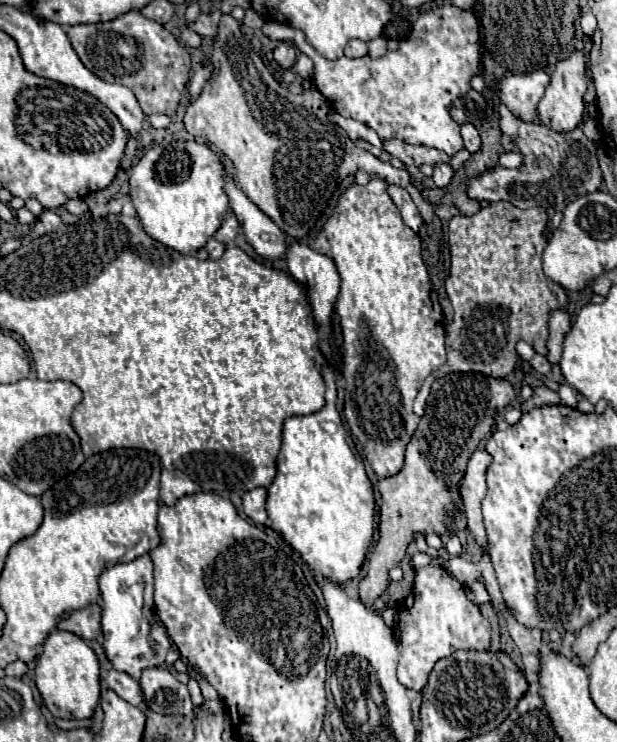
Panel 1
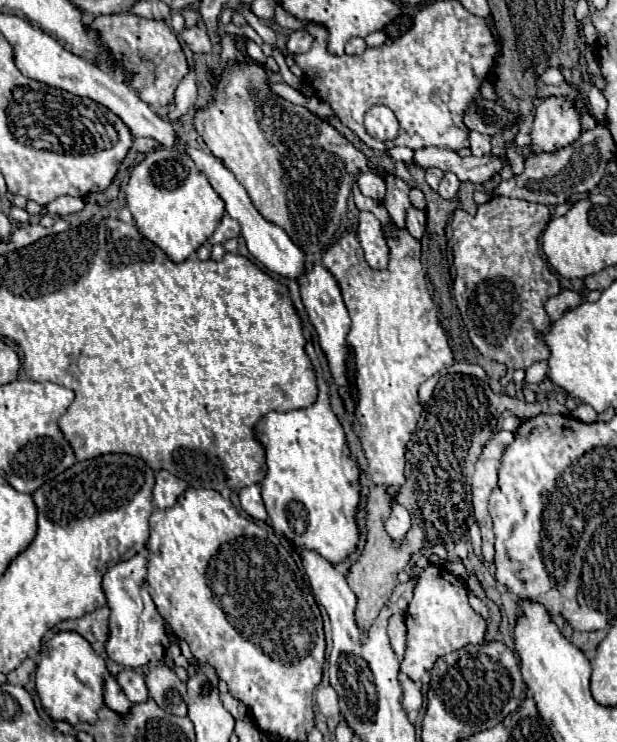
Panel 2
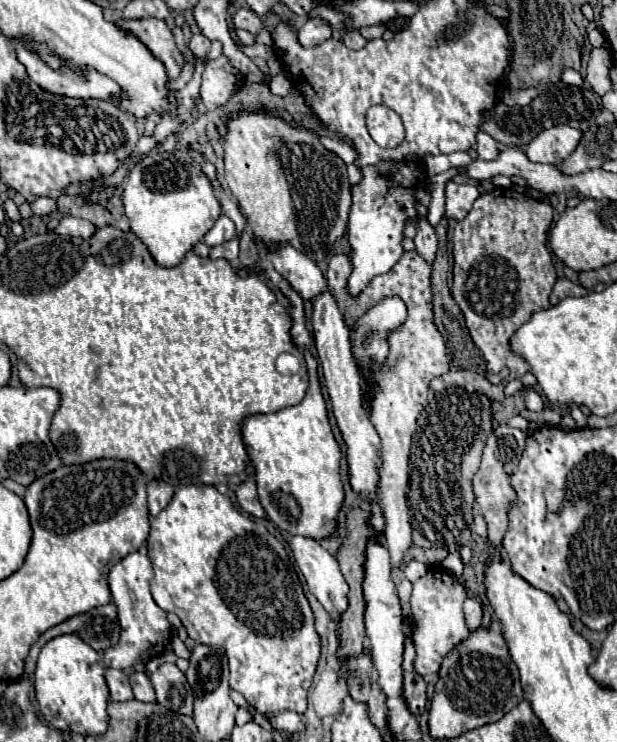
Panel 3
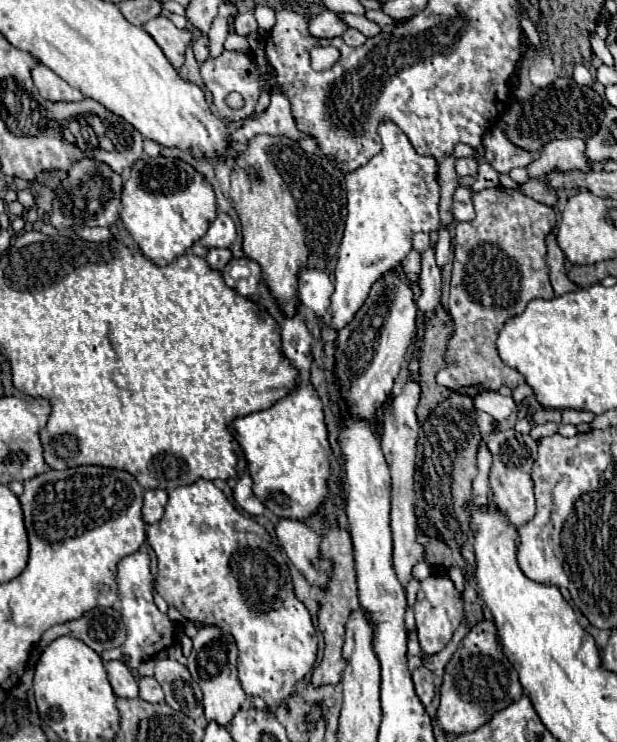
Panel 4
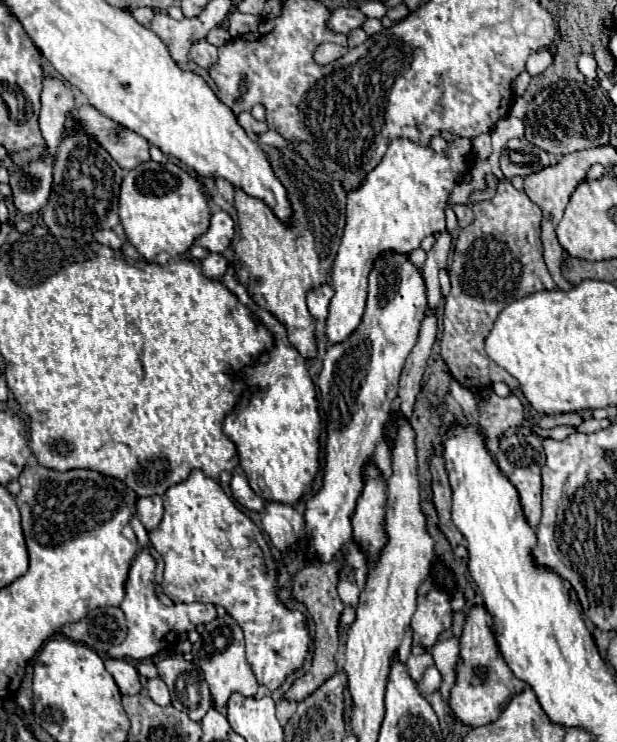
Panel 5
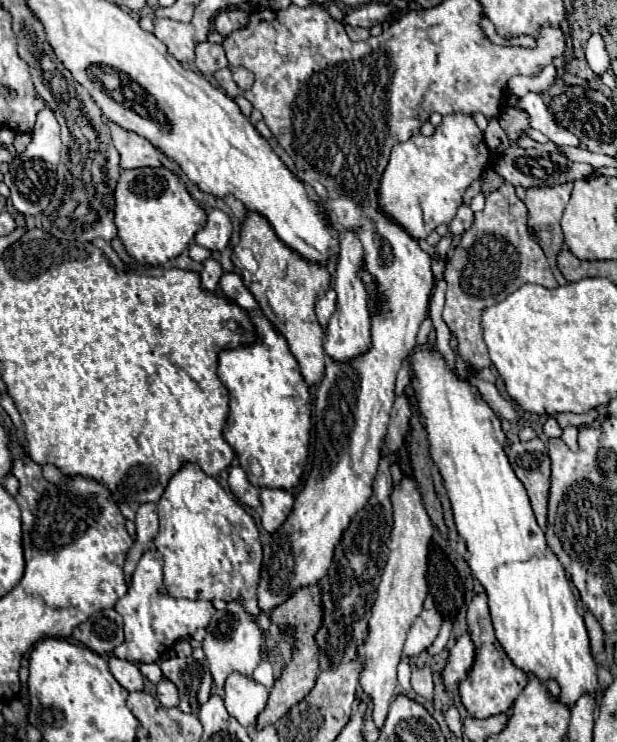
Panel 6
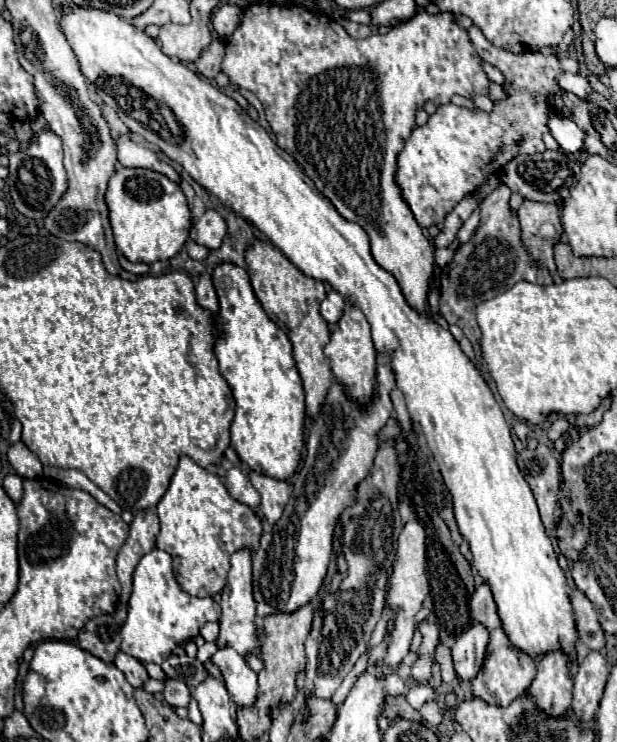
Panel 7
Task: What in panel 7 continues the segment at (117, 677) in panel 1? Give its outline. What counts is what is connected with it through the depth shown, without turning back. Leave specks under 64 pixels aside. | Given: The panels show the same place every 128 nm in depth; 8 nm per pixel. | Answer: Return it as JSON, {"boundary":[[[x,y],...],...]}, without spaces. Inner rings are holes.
{"boundary":[[[168,680],[162,694],[164,694],[166,702],[170,706],[174,706],[174,708],[180,708],[180,706],[186,708],[190,704],[190,700],[192,700],[190,688],[184,682],[180,682],[180,680]]]}

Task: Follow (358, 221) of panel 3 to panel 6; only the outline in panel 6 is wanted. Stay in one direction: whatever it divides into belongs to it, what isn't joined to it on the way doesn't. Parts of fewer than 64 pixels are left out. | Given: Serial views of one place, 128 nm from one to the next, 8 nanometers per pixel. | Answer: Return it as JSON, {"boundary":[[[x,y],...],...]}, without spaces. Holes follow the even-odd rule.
{"boundary":[[[448,114],[432,136],[418,136],[392,148],[380,182],[380,206],[392,220],[400,220],[416,240],[426,238],[438,224],[450,224],[464,200],[466,188],[498,160],[484,142],[482,130],[468,114]],[[346,232],[342,236],[342,252],[338,256],[336,266],[336,282],[334,290],[338,294],[336,312],[330,318],[330,324],[326,328],[326,342],[324,352],[336,360],[336,362],[348,362],[368,352],[370,348],[370,312],[368,312],[368,292],[364,288],[364,282],[358,278],[358,270],[364,260],[364,250],[360,240],[356,240],[354,232]]]}

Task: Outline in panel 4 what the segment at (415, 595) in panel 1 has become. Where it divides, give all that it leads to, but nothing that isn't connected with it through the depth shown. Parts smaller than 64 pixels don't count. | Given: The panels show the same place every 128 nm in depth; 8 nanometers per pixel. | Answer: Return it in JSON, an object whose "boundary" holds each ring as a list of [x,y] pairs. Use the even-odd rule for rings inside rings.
{"boundary":[[[430,576],[422,580],[422,588],[416,596],[414,602],[414,618],[416,618],[416,632],[420,646],[426,654],[436,654],[440,652],[452,638],[454,630],[462,622],[464,610],[462,610],[462,600],[456,598],[456,590],[450,578],[446,576]]]}

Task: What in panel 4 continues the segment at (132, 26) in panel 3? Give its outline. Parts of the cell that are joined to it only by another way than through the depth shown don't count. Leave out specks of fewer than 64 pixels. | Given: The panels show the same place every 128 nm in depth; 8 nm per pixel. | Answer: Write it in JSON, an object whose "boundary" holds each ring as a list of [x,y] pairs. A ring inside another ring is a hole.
{"boundary":[[[158,16],[158,18],[152,18],[150,22],[144,24],[144,30],[156,40],[156,44],[164,50],[166,58],[170,60],[170,64],[180,70],[182,64],[184,64],[184,52],[186,48],[190,46],[194,34],[190,28],[176,28],[166,16]]]}

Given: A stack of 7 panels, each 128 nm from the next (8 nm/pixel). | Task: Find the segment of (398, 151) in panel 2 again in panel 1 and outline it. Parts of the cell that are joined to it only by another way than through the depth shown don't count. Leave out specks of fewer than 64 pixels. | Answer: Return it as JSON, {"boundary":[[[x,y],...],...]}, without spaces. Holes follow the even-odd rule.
{"boundary":[[[328,108],[328,118],[330,118],[334,124],[338,124],[342,130],[346,130],[348,136],[350,136],[354,142],[356,142],[356,140],[366,140],[366,142],[370,142],[372,146],[382,149],[382,142],[380,142],[380,138],[376,136],[376,132],[372,132],[370,128],[364,128],[364,124],[360,124],[360,122],[356,122],[356,120],[352,120],[352,118],[344,118],[342,114],[338,114],[338,112],[332,110],[332,108]]]}

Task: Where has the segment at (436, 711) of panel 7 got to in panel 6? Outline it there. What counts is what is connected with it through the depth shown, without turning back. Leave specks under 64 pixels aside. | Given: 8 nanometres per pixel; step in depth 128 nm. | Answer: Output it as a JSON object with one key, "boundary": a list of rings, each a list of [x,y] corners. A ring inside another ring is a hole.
{"boundary":[[[428,666],[412,670],[412,688],[422,698],[434,700],[434,680],[432,680],[432,670]]]}

